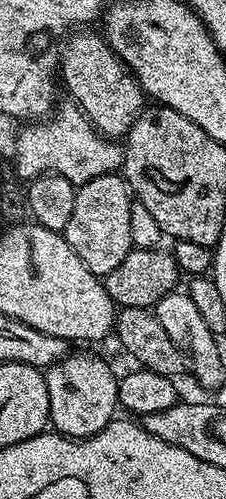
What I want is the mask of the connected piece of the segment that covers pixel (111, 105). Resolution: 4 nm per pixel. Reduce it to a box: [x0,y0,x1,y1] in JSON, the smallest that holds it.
[59,30,147,138]

